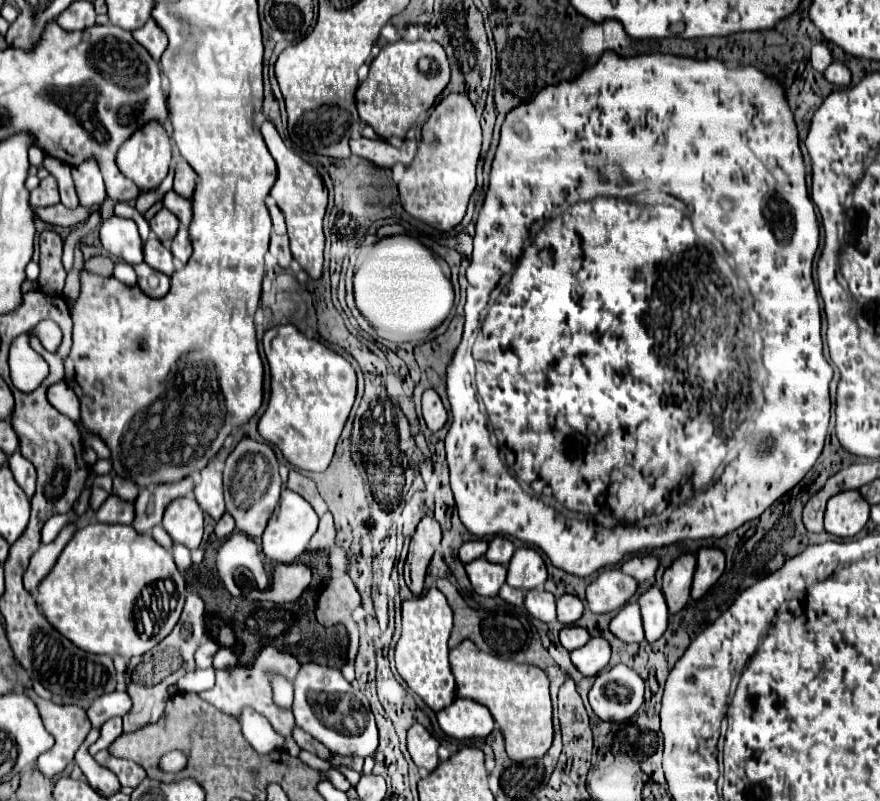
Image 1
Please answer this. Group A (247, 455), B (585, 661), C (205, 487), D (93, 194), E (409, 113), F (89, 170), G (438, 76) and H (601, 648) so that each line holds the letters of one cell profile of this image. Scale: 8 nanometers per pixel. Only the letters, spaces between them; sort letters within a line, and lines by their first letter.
A
B H
C
D F
E G

